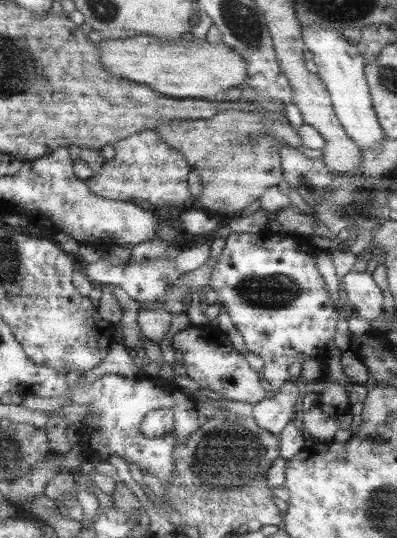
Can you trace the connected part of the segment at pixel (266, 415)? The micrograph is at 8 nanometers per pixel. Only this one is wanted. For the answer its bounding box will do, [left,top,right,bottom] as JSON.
[251,379,299,436]

